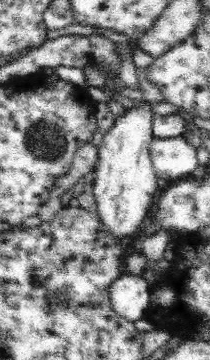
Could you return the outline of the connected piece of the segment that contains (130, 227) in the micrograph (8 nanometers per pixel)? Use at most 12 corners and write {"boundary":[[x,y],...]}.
{"boundary":[[135,101],[98,146],[92,194],[107,233],[139,230],[158,190],[154,115]]}

